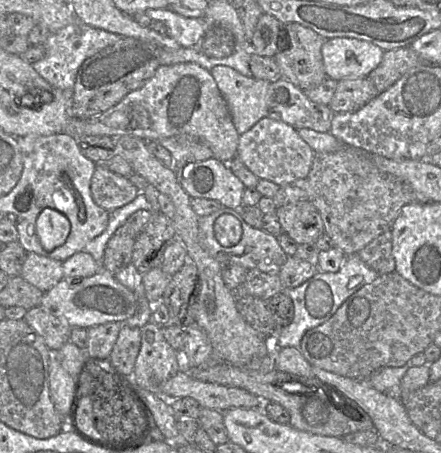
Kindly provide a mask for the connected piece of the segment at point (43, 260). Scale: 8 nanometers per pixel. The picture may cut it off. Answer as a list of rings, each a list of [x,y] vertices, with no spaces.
[[[27,253],[20,276],[45,293],[64,278],[62,263],[43,255]]]

